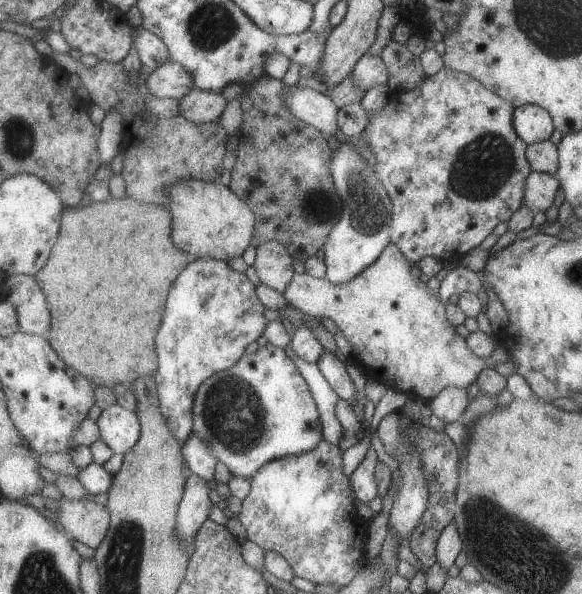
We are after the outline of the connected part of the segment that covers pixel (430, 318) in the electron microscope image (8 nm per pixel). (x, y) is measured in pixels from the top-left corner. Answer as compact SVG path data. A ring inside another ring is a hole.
M389 242L383 251L363 271L354 275L349 281L331 284L328 279L310 276L307 272L293 274L291 281L282 293L284 299L300 309L311 318L328 317L356 351L357 359L375 371L378 381L387 387L407 395L408 398L420 397L425 403L432 400L443 388L467 388L476 381L478 373L484 367L493 367L496 363L507 363L511 356L497 343L492 354L485 359L477 357L467 346L466 339L461 338L455 327L446 318L444 305L439 299L438 291L414 276L410 271L411 263L397 246Z

